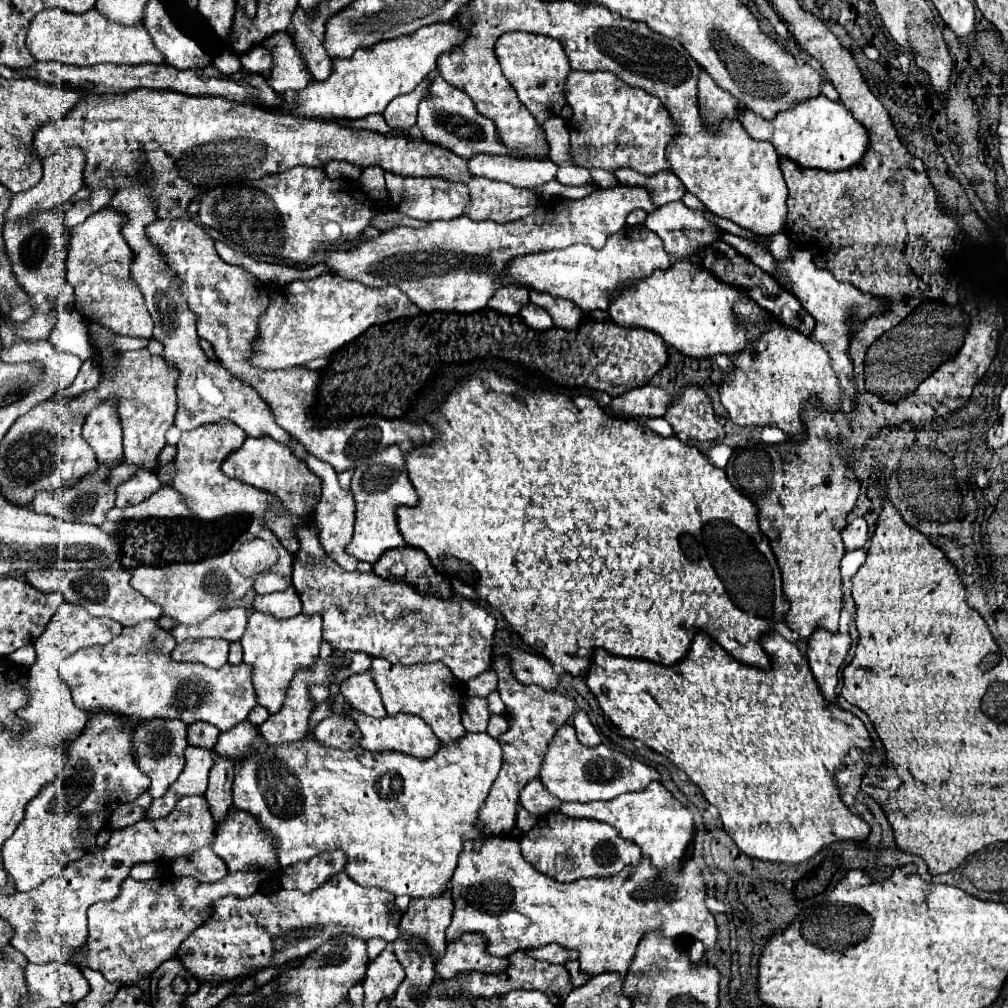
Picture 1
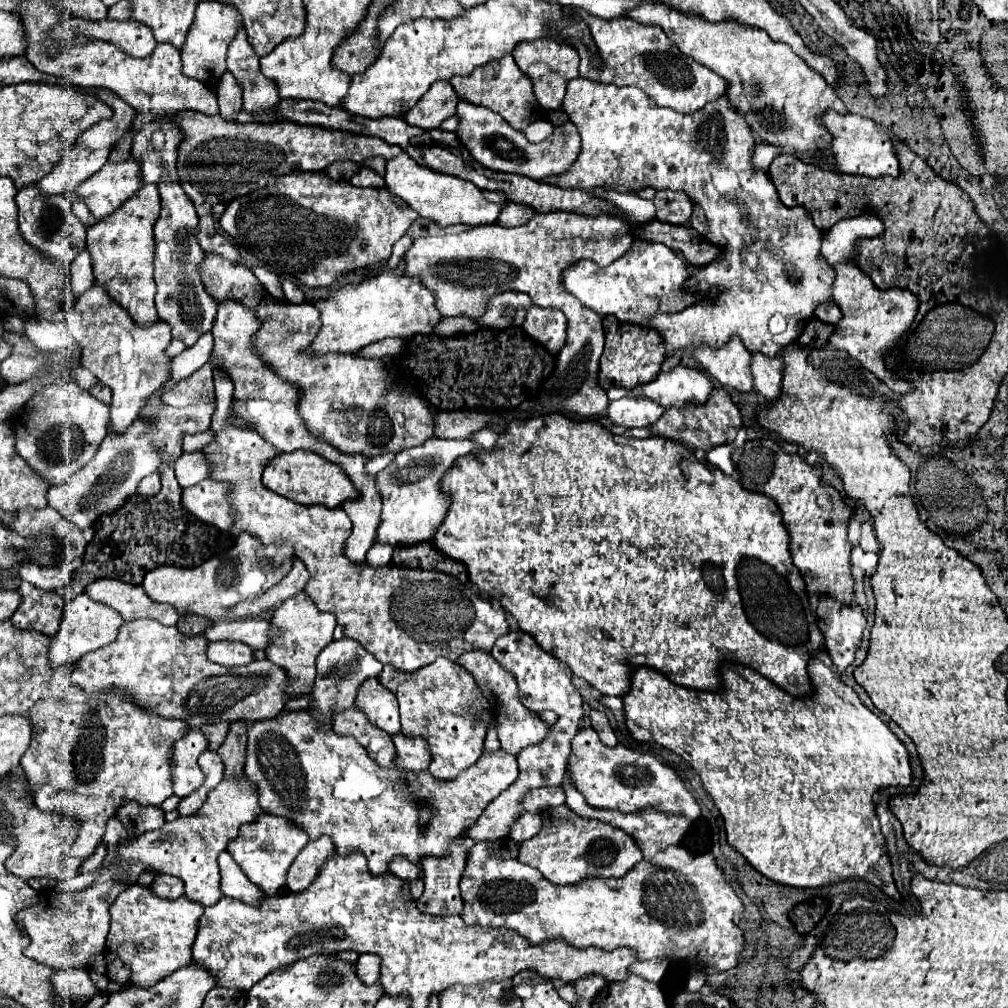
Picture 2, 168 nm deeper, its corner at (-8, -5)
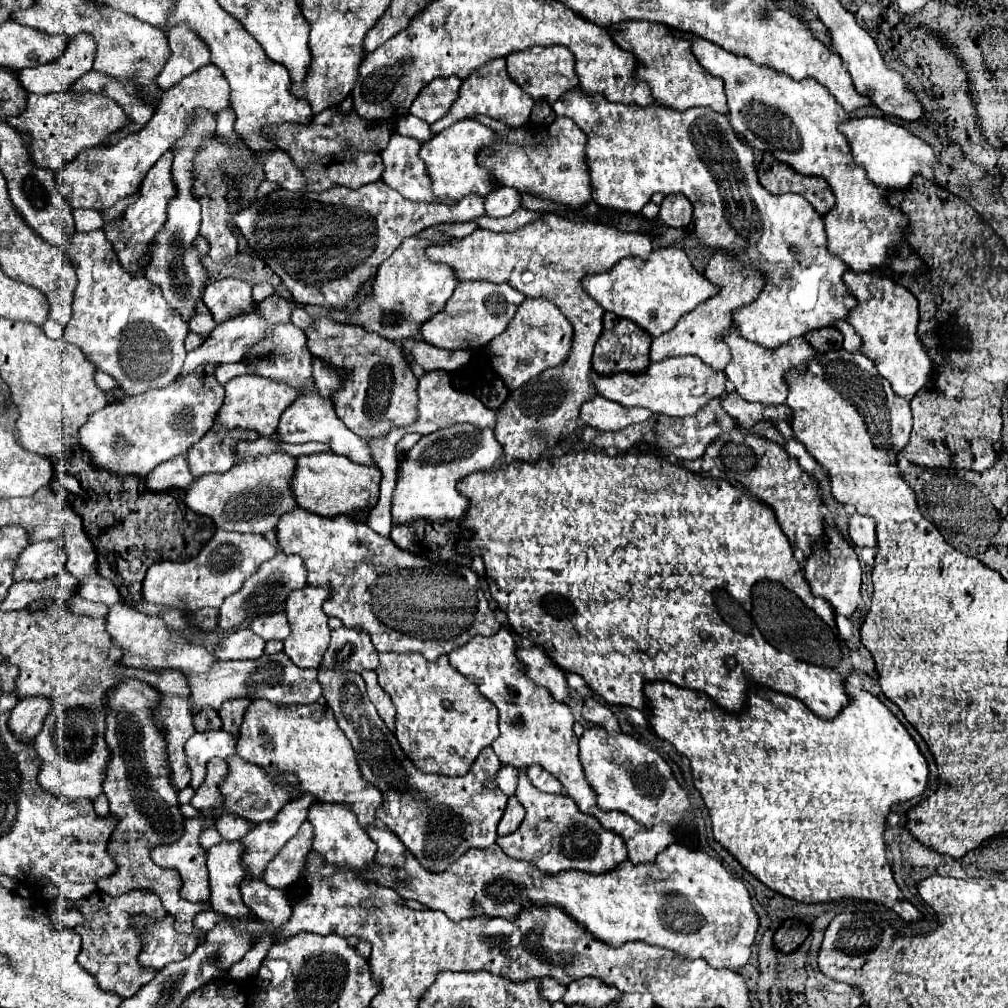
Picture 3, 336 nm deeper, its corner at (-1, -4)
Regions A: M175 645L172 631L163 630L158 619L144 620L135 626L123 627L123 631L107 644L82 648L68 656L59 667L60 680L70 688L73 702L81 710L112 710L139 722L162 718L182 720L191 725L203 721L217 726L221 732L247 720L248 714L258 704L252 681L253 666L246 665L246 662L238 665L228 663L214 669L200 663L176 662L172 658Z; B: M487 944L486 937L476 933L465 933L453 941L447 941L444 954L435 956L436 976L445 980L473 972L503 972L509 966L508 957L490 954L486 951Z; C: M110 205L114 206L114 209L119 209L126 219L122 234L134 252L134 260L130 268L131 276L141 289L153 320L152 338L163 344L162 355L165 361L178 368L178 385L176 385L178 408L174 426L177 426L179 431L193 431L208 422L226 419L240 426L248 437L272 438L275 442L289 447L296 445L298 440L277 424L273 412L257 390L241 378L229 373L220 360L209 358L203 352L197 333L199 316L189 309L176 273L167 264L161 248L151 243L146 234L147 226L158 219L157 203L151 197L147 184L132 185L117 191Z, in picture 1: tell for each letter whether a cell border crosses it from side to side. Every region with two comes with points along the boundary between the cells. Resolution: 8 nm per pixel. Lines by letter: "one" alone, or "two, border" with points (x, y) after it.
A: one
B: one
C: one

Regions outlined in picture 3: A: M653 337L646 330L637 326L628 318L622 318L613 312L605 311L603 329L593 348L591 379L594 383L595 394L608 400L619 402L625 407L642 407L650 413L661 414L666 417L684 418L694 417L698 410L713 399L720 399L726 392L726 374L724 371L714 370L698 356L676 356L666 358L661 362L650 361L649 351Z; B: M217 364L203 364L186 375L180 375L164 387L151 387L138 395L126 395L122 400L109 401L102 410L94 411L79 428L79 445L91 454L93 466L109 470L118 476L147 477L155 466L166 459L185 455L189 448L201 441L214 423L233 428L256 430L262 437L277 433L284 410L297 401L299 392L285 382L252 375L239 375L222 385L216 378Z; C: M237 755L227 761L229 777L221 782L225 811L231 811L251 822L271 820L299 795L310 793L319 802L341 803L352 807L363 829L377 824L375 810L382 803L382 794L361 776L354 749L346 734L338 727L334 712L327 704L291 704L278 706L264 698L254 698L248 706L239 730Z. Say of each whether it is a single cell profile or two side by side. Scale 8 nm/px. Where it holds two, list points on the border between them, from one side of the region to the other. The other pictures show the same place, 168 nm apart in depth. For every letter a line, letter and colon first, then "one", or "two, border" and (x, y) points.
A: two, border (651, 361), (645, 369), (638, 373), (619, 371), (613, 374), (602, 374), (592, 369)
B: two, border (224, 385), (223, 402), (214, 418), (215, 422)
C: two, border (236, 756), (261, 765), (273, 774), (292, 772), (300, 781), (299, 790), (301, 793)

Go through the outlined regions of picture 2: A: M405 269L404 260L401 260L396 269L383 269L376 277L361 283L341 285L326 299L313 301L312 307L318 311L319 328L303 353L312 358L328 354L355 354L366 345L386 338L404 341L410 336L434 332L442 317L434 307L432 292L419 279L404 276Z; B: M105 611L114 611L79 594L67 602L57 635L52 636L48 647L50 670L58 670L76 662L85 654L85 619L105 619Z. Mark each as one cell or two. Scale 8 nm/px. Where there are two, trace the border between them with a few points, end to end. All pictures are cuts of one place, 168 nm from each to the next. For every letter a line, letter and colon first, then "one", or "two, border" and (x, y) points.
A: one
B: one

